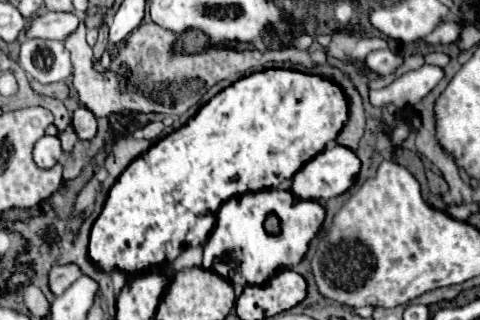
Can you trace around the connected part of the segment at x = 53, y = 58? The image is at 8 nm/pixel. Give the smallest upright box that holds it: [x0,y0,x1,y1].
[20,40,72,84]

